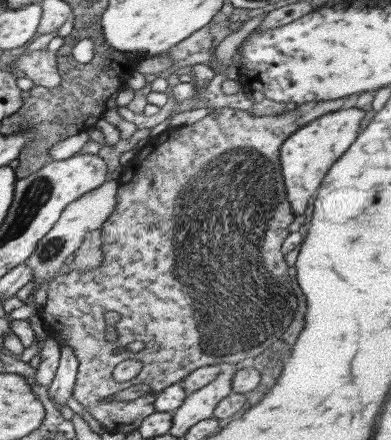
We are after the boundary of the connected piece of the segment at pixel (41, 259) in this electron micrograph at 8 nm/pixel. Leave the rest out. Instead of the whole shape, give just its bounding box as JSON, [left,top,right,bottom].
[24,180,119,308]

